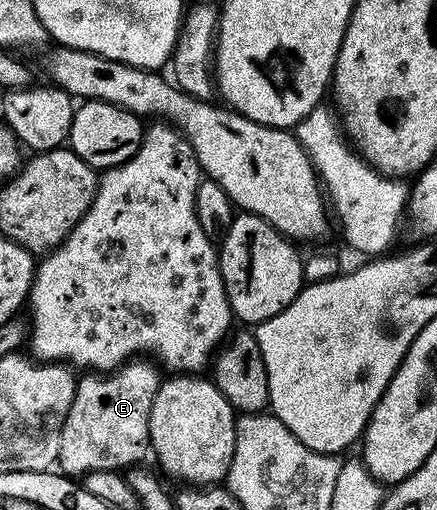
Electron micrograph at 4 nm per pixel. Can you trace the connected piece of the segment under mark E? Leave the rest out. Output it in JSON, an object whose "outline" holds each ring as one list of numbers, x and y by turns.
{"outline":[[133,357,115,371,81,374,76,381,70,413,66,413,66,421,62,425,58,445,59,470,68,477,83,477,98,471,123,472,143,464,144,458,150,455,150,405,154,405,161,382,161,368,148,357]]}

